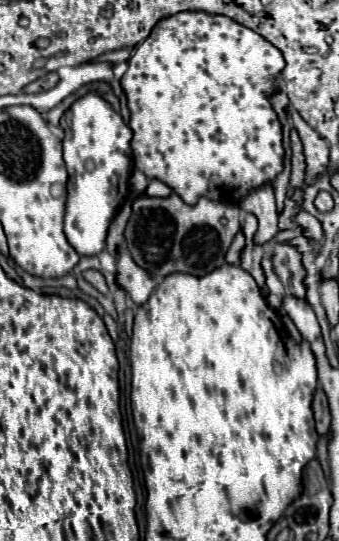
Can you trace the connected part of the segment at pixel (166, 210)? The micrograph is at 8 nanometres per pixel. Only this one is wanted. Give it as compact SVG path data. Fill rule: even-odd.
M175 193L163 199L137 195L131 209L133 213L125 229L127 247L135 263L147 269L155 279L163 279L171 273L191 273L197 277L211 273L225 263L225 253L241 229L237 205L223 205L207 197L201 197L197 205L187 205ZM221 219L229 219L229 223L225 225Z

